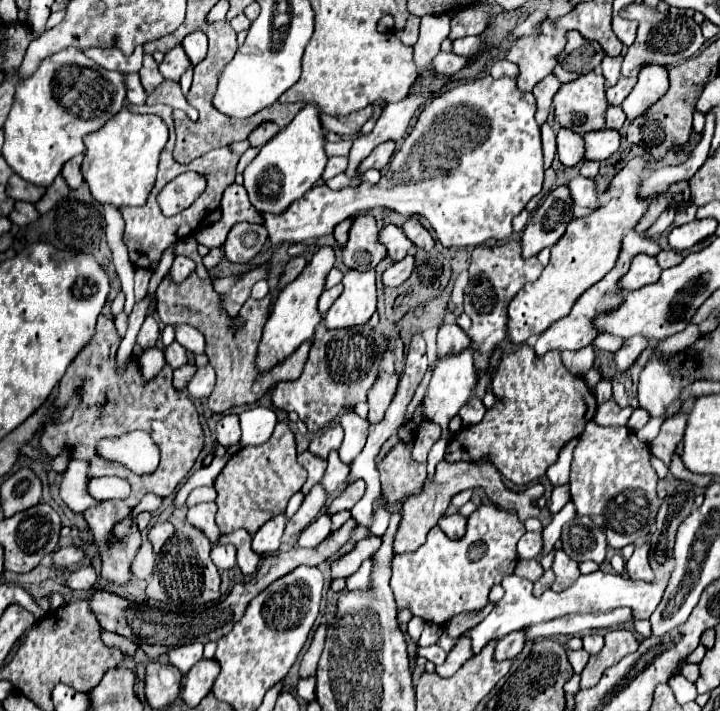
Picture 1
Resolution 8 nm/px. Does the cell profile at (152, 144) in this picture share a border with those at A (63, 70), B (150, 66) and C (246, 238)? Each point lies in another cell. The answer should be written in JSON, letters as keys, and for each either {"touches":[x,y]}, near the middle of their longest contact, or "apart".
{"A":{"touches":[99,128]},"B":"apart","C":"apart"}

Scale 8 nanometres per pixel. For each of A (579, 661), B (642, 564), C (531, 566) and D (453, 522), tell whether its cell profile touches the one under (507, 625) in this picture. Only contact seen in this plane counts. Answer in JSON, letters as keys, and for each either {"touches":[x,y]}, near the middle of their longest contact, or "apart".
{"A":"apart","B":{"touches":[640,579]},"C":{"touches":[524,578]},"D":"apart"}

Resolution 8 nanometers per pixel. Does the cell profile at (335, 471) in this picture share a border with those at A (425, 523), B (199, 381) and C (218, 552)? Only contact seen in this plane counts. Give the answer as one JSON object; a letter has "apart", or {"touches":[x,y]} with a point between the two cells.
{"A":"apart","B":"apart","C":"apart"}

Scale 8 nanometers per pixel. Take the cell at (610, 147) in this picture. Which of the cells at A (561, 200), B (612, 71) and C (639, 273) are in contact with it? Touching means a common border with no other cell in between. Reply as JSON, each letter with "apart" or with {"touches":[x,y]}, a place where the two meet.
{"A":"apart","B":"apart","C":"apart"}

